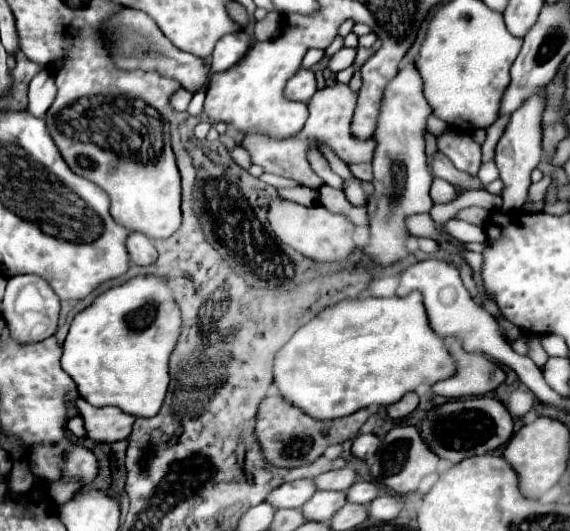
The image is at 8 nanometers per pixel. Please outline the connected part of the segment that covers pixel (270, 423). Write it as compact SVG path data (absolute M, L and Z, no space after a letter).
M267 396L259 404L255 434L257 434L257 442L261 446L261 452L265 454L265 462L269 462L271 466L277 466L277 468L299 468L299 466L311 464L313 458L317 460L327 446L351 440L359 432L359 428L365 424L369 414L371 412L365 408L365 410L357 410L355 414L345 416L345 418L321 422L321 420L315 420L315 418L299 412L289 402L285 402L281 396Z

